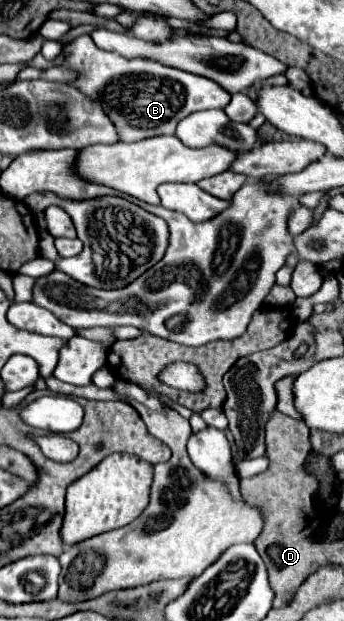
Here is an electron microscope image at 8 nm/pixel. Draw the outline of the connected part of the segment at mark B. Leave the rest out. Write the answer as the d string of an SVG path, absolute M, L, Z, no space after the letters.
M89 35L77 37L67 49L67 67L79 71L79 79L73 83L85 95L99 101L119 131L121 141L141 141L157 135L173 135L177 123L205 109L223 109L231 101L231 95L215 81L193 75L181 69L165 67L149 59L123 59L115 53L105 53L95 47Z

